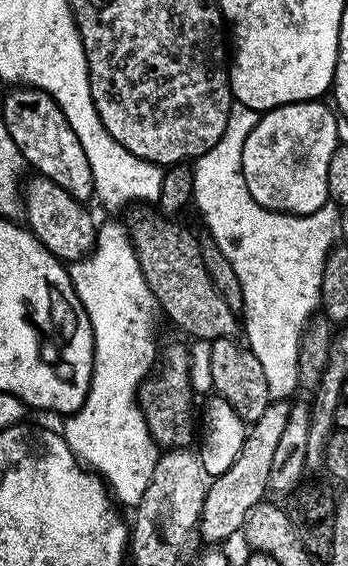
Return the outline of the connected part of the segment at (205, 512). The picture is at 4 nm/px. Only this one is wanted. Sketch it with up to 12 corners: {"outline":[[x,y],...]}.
{"outline":[[291,400],[246,429],[229,470],[207,484],[197,532],[227,540],[264,503]]}

